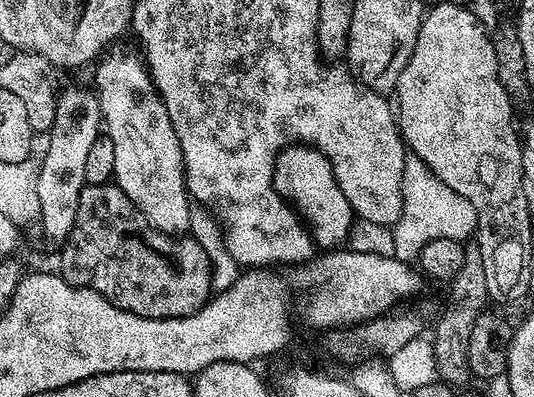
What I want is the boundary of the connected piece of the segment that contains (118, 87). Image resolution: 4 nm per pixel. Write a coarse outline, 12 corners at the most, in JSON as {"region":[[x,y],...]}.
{"region":[[145,62],[96,71],[114,184],[184,235],[194,205],[174,123]]}

